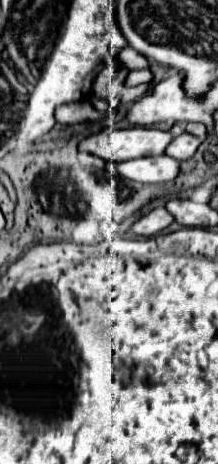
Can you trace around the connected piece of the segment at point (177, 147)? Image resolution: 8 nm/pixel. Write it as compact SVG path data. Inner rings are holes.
M183 133L171 141L171 145L167 147L167 155L177 159L177 161L185 161L185 159L191 159L195 155L199 145L201 145L201 141L195 135Z

